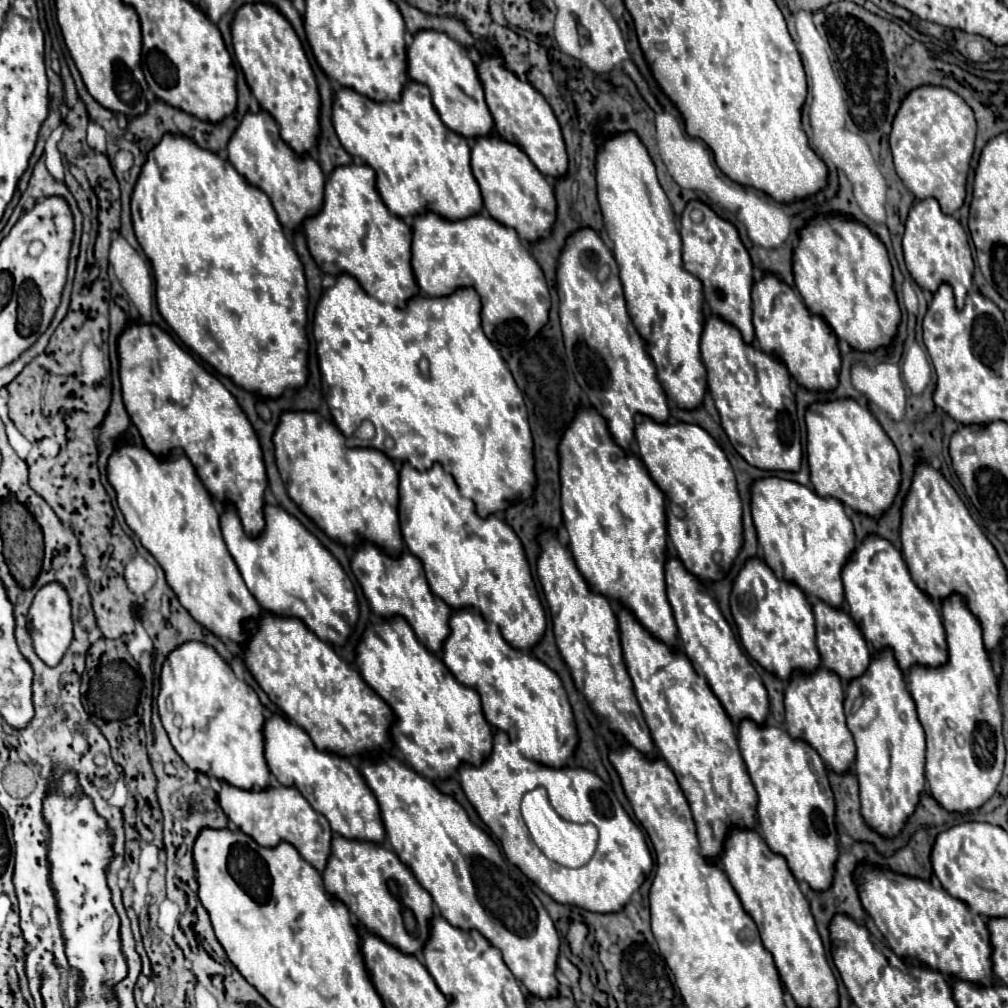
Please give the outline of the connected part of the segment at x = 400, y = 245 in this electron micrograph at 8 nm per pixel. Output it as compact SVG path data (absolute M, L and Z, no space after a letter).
M365 164L335 168L325 184L321 212L307 218L303 230L309 252L325 274L355 276L369 296L395 308L403 308L411 296L419 294L411 272L411 228L383 204L375 186L373 168Z

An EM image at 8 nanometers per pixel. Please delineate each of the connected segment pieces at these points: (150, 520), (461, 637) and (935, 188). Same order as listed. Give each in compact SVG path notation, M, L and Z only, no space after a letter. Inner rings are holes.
M119 444L117 452L109 458L107 476L117 492L117 504L125 516L125 522L137 534L141 544L159 562L159 566L165 572L167 584L177 594L183 608L187 608L187 612L191 612L191 616L199 624L203 624L203 628L207 628L211 634L227 638L235 644L245 644L249 632L245 630L243 622L257 620L263 614L263 610L253 598L253 594L247 590L235 566L235 560L231 558L223 542L219 510L215 510L213 498L197 478L187 456L175 450L167 458L157 458L147 448L139 448L137 444Z
M475 608L455 610L449 620L449 626L451 634L443 644L443 662L461 684L473 688L481 696L483 714L487 722L495 730L507 732L507 736L511 736L511 742L523 752L523 756L539 764L551 764L551 768L555 768L555 764L567 764L567 760L573 756L579 744L579 734L571 704L567 700L567 692L559 676L553 670L549 670L541 660L537 660L533 654L511 648L501 636L499 628L491 628Z
M921 86L903 100L891 132L895 172L917 198L935 198L941 210L953 216L965 202L969 162L975 150L975 118L967 102L943 86Z

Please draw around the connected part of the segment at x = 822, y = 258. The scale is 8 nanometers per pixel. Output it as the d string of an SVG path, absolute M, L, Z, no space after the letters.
M817 218L799 238L793 254L793 276L799 294L811 314L819 314L835 336L847 342L853 350L875 352L881 346L891 346L901 324L901 310L893 290L893 274L883 242L867 230L867 226L849 218Z

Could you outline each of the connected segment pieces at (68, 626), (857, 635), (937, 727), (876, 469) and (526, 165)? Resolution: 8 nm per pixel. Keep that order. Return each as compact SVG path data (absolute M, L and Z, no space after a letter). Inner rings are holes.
M59 582L45 584L37 594L29 610L29 632L33 638L33 646L37 656L47 666L57 666L73 640L73 620L71 620L71 602L67 590Z
M821 600L813 604L813 614L817 626L817 648L823 662L821 666L835 672L843 682L851 682L855 676L861 676L867 670L867 664L871 664L871 650L861 630L855 626L853 618L843 610L835 610L827 606Z
M959 594L949 596L941 604L943 626L947 632L949 644L949 660L943 666L927 668L927 666L913 666L907 674L907 688L915 702L917 718L927 736L927 764L925 764L925 778L929 784L929 794L939 802L941 808L947 812L971 812L981 808L993 794L1003 774L1005 762L1005 746L1001 734L1001 710L999 710L999 690L997 678L993 674L993 664L983 644L983 632L977 618L967 610L963 598Z
M855 400L813 404L807 414L807 458L811 482L821 498L837 498L855 512L881 518L901 486L899 452L875 416Z
M497 136L477 138L471 150L471 168L479 182L485 210L499 224L507 224L507 228L515 228L521 240L539 240L539 236L547 236L551 232L557 218L557 202L553 186L545 180L545 176L533 166L527 154Z

